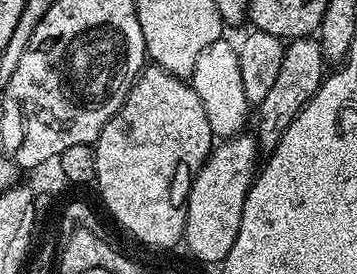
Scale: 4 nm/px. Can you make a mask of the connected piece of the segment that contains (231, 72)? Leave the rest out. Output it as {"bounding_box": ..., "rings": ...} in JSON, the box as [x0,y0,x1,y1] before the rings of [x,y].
{"bounding_box":[191,40,251,139],"rings":[[[228,40],[211,44],[195,60],[195,72],[191,79],[193,91],[203,103],[203,112],[207,112],[207,124],[211,124],[214,139],[234,138],[242,133],[251,122],[251,103],[243,96],[243,78],[239,76],[238,47]]]}

